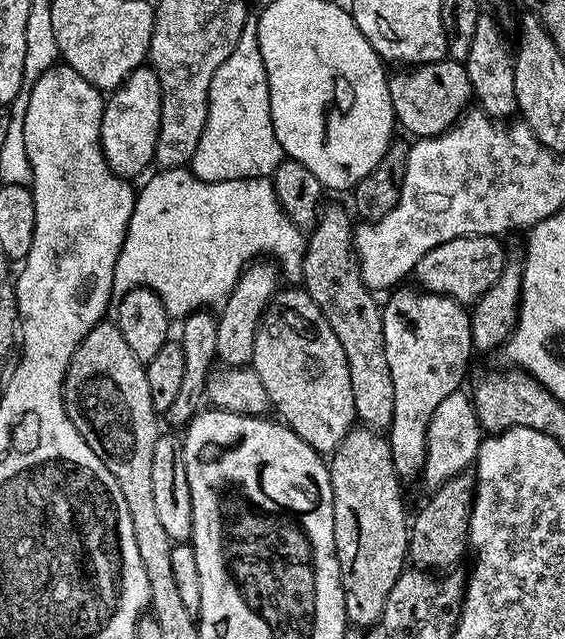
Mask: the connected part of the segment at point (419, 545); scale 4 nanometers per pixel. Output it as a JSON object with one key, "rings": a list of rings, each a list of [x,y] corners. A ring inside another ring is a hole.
{"rings":[[[470,472],[457,474],[449,478],[443,486],[437,487],[434,494],[418,510],[418,515],[413,515],[410,527],[410,548],[408,558],[415,567],[425,568],[431,572],[441,571],[443,568],[454,568],[462,558],[462,553],[468,550],[468,535],[470,533],[470,509],[474,503],[474,475]]]}

